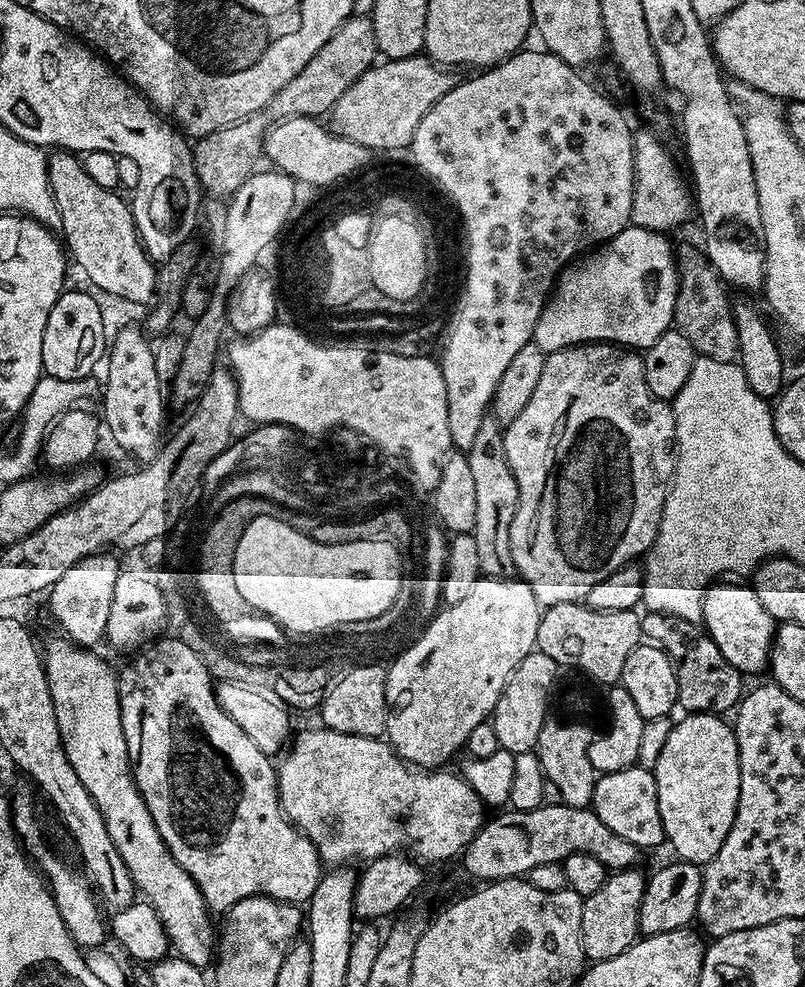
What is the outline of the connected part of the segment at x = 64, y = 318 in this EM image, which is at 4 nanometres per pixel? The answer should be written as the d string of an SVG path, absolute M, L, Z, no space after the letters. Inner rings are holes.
M65 290L54 302L50 318L46 318L46 331L42 333L43 375L59 380L87 380L93 375L96 363L105 359L104 316L99 302L88 292Z

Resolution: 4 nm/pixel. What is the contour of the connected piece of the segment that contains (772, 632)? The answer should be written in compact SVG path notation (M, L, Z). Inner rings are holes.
M717 582L704 591L702 627L708 637L722 650L726 662L742 674L760 672L769 667L772 639L776 636L777 621L758 602L758 594L744 582Z

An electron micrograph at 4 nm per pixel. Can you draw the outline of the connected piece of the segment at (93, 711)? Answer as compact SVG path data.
M67 638L52 640L42 652L44 673L52 691L54 702L54 718L58 718L58 730L62 738L62 746L66 750L66 758L70 758L70 766L74 766L74 774L78 774L82 786L94 798L102 818L106 822L106 830L110 830L110 838L114 838L114 846L118 846L118 854L126 862L126 870L134 878L137 889L142 893L143 899L151 904L153 910L160 916L161 922L168 935L175 955L181 956L186 962L194 966L207 969L214 960L214 945L218 936L212 932L210 909L204 903L198 886L174 862L166 842L158 834L154 822L150 820L150 810L146 802L140 797L136 789L136 780L129 771L128 751L126 750L126 734L122 734L122 718L120 717L120 681L117 669L112 669L100 656L95 656L95 651L84 646L77 646Z

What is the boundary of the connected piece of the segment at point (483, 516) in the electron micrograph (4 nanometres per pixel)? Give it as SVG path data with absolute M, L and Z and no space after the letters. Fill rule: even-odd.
M486 418L478 426L478 434L466 455L470 462L470 471L474 477L478 514L474 535L478 542L478 566L484 576L494 576L498 580L507 580L517 575L514 558L510 554L510 526L518 506L518 482L508 465L506 458L505 429L501 421Z

